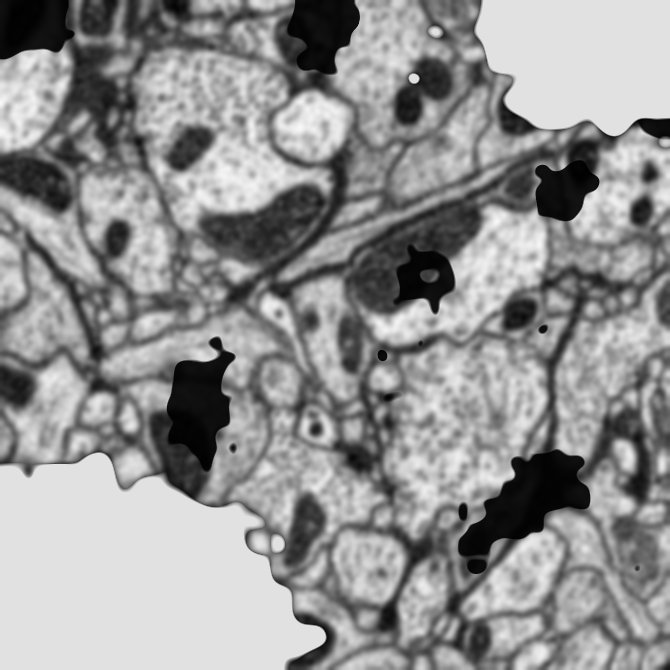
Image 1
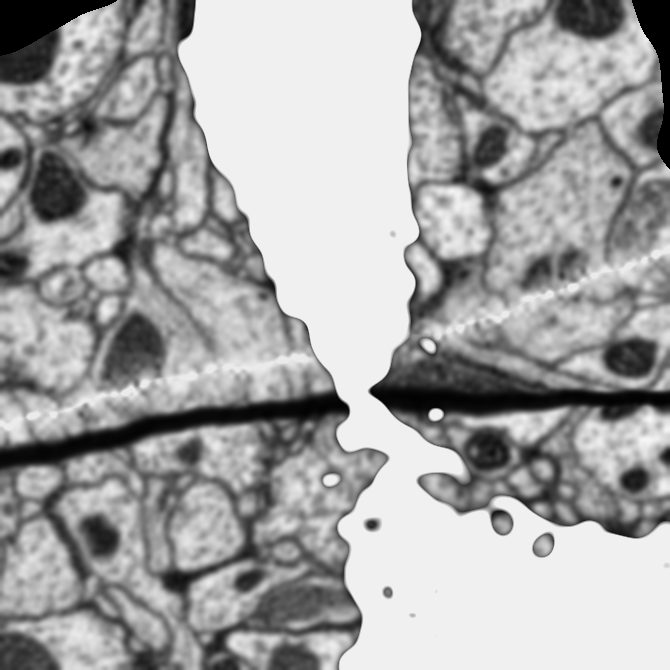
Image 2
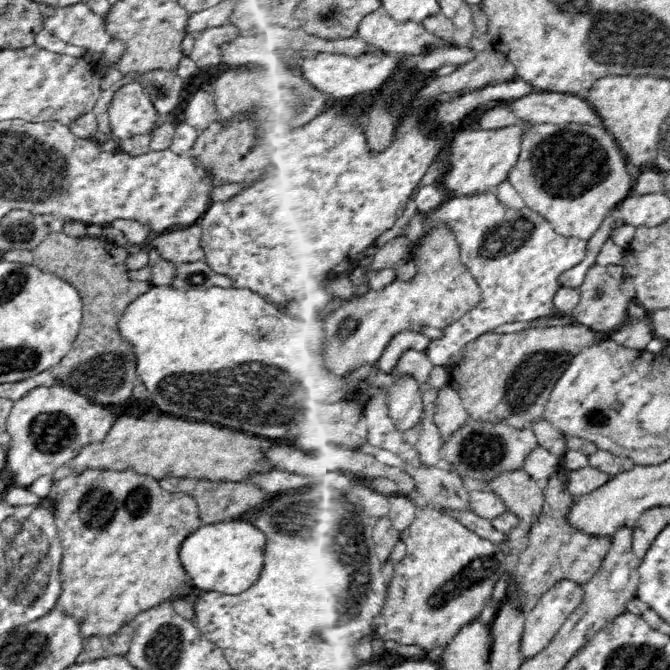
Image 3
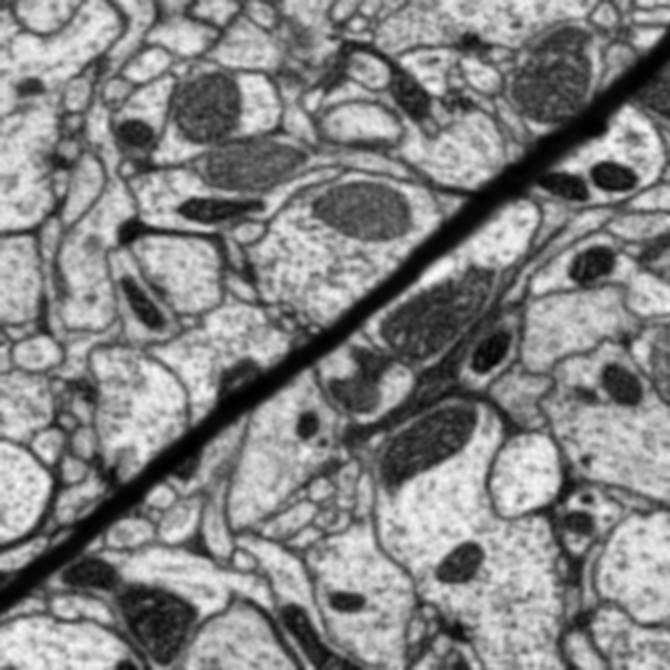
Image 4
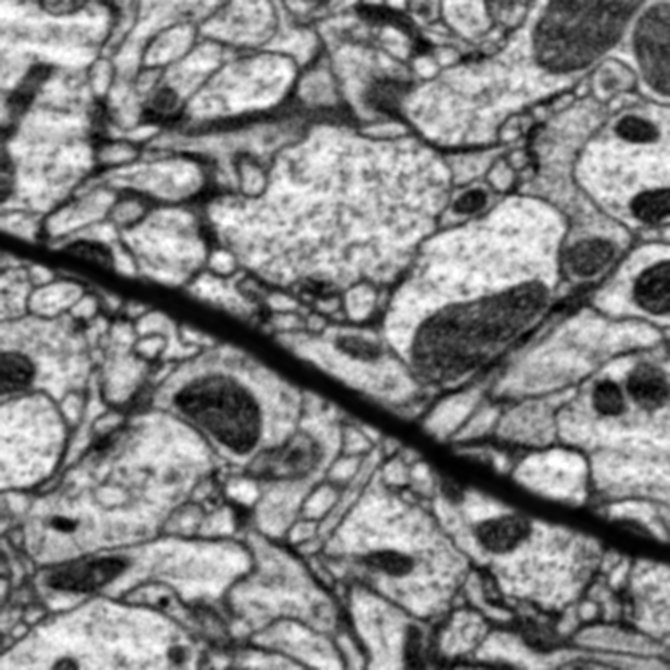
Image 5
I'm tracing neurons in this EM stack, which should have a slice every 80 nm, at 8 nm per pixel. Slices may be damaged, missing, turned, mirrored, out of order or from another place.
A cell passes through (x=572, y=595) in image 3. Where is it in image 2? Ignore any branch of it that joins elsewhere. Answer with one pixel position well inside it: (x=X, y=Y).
(x=126, y=96)

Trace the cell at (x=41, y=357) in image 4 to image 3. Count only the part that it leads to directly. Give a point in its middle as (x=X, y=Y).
(x=648, y=211)

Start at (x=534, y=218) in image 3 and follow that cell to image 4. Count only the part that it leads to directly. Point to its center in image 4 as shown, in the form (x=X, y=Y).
(x=234, y=371)

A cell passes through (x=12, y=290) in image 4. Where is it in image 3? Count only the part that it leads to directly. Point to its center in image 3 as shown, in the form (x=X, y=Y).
(x=632, y=108)

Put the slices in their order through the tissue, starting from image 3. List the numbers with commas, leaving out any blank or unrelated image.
3, 5, 1, 2, 4

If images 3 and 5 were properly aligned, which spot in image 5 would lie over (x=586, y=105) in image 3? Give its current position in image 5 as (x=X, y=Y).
(x=40, y=226)

